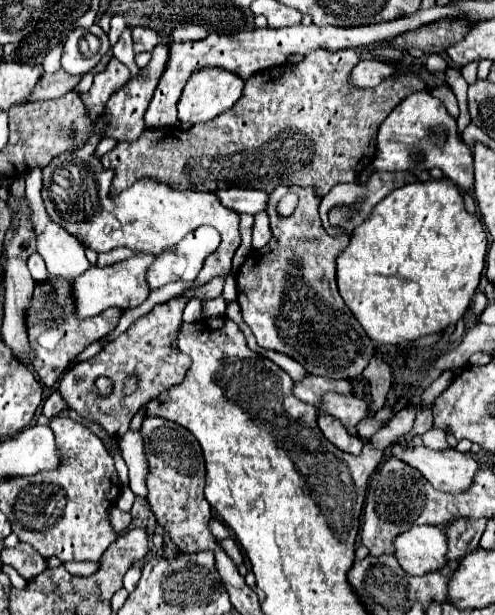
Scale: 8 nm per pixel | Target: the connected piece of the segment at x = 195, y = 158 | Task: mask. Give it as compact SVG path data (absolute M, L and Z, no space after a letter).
M317 49L301 63L283 63L261 73L255 73L245 81L241 99L207 123L197 123L191 129L163 127L163 129L145 129L135 141L121 141L113 151L101 157L105 169L115 171L113 195L131 187L133 181L143 177L155 177L171 185L173 189L199 189L215 191L225 189L227 185L239 185L249 189L261 189L271 193L277 185L299 185L315 187L323 197L331 187L339 183L353 183L359 177L361 167L369 167L375 155L375 129L399 105L409 93L423 91L427 85L415 71L401 71L385 79L375 89L351 89L347 85L347 75L359 63L359 53L353 49L327 51Z

